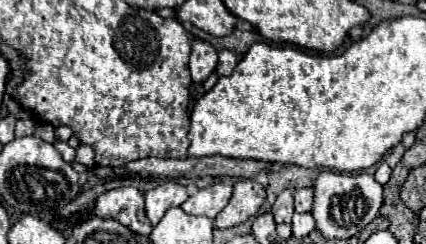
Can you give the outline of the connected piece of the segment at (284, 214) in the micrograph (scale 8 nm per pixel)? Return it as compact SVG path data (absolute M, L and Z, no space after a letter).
M284 190L278 194L274 206L272 206L272 214L274 220L280 222L290 222L292 214L294 214L294 198L292 198L292 190Z

